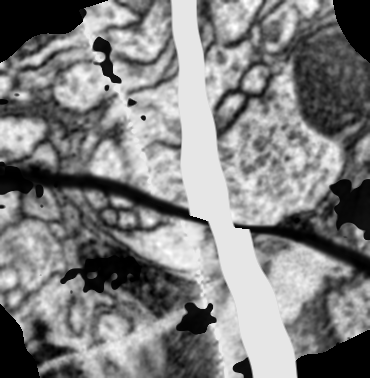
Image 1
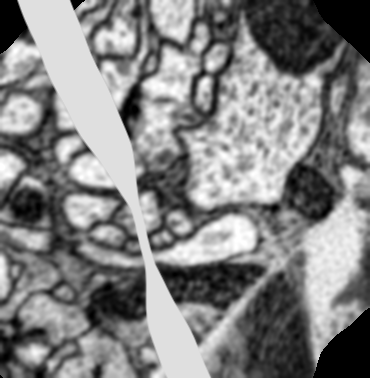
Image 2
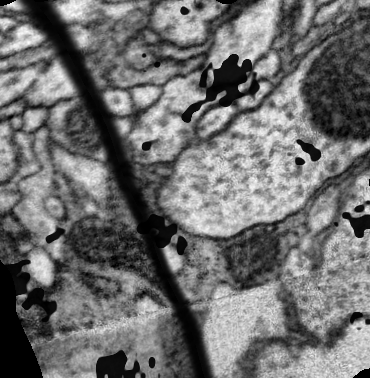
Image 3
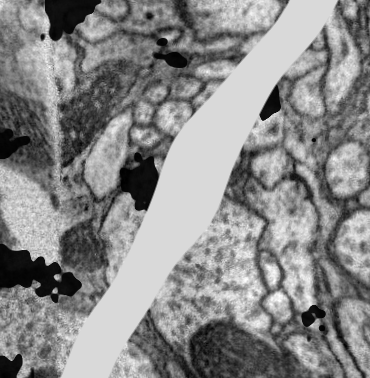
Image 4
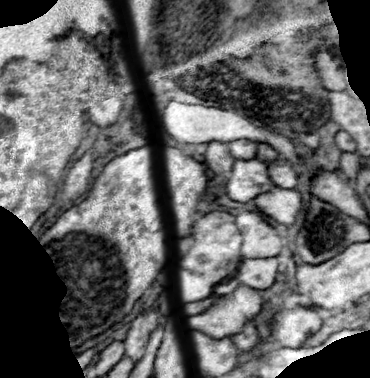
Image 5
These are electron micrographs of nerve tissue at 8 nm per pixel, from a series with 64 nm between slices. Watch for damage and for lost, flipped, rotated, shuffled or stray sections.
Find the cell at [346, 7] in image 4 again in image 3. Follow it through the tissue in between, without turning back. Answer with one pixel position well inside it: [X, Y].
[1, 89]

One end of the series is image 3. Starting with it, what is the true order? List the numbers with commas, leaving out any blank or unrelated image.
3, 5, 2, 1, 4

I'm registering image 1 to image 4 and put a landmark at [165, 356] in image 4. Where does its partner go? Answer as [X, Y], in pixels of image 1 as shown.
[357, 159]

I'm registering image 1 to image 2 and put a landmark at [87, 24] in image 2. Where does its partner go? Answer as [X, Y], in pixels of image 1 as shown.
[115, 14]

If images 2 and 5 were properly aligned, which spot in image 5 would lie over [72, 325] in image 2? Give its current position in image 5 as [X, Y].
[347, 107]

